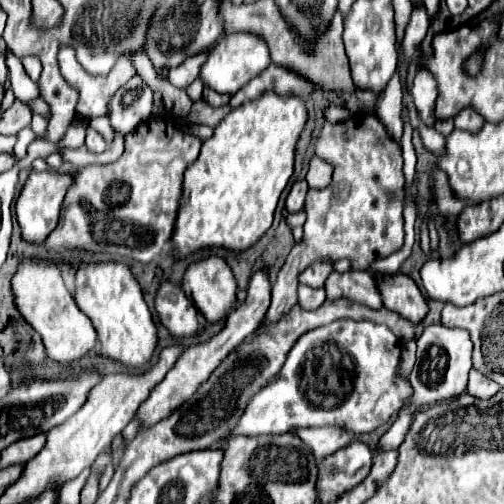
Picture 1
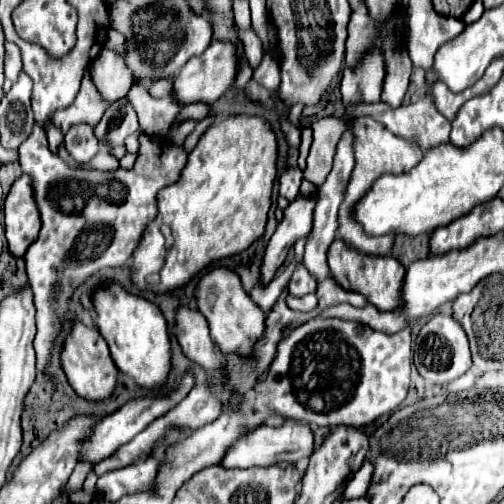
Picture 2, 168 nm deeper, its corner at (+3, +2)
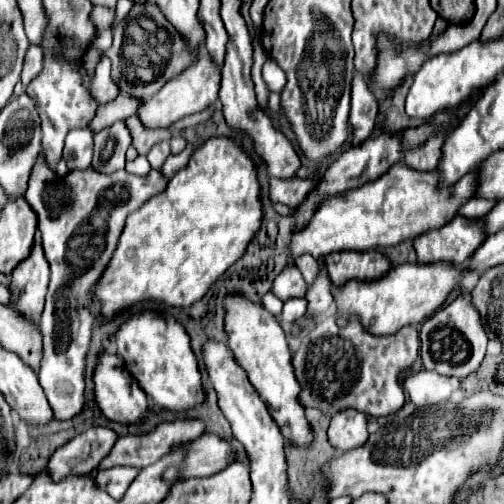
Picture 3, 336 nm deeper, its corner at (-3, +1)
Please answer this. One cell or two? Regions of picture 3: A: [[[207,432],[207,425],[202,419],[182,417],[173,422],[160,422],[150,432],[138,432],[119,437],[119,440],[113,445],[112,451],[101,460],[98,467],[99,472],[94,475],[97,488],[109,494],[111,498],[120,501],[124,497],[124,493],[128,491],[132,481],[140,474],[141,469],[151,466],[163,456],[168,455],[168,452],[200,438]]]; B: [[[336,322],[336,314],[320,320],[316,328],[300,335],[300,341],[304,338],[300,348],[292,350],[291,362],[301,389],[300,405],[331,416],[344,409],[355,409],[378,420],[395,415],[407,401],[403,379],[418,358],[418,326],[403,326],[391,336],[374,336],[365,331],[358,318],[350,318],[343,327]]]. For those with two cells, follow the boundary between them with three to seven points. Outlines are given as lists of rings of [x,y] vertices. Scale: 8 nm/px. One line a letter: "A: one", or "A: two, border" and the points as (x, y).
A: two, border (99, 469), (110, 466), (134, 466), (140, 469)
B: one

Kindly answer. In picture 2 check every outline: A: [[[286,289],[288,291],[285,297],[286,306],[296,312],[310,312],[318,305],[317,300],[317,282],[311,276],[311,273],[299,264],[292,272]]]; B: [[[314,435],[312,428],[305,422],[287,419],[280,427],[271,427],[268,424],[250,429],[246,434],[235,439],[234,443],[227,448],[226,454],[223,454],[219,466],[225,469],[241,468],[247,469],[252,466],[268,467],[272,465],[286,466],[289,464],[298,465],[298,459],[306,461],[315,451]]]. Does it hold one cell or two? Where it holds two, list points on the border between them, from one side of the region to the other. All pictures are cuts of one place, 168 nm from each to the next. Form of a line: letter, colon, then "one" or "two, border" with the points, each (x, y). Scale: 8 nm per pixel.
A: two, border (315, 293), (309, 292), (301, 296), (288, 294)
B: one

